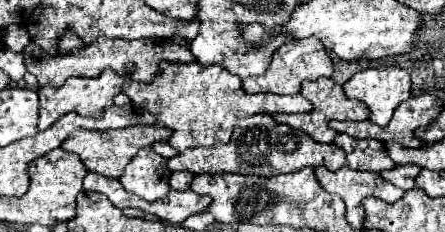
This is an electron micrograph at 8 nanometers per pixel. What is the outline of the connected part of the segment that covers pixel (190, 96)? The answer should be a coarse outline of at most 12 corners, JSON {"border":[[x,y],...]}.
{"border":[[163,62],[123,92],[183,152],[227,144],[251,114],[311,112],[299,96],[245,94],[221,66]]}

